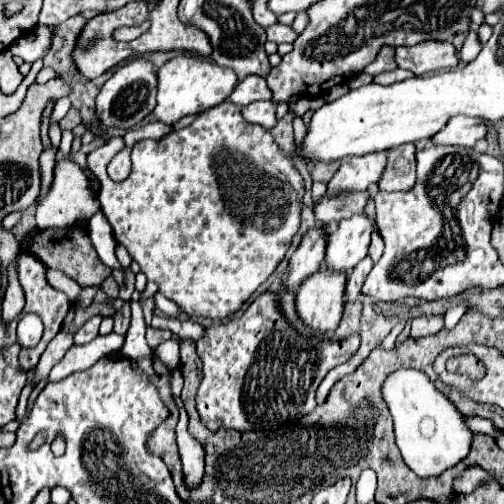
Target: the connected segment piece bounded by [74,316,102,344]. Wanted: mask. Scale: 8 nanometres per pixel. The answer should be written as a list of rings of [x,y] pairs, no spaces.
[[[92,316],[92,318],[80,328],[80,332],[74,334],[74,344],[86,344],[86,342],[90,342],[92,338],[96,338],[96,336],[98,336],[98,326],[100,326],[100,322],[102,322],[102,316]]]

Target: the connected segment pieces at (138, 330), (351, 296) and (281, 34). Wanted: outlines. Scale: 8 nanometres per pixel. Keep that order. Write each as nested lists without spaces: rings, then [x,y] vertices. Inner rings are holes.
[[[132,300],[132,322],[130,322],[130,328],[126,332],[126,340],[124,340],[120,354],[126,358],[134,358],[134,360],[150,356],[152,348],[148,346],[144,334],[146,334],[146,322],[144,322],[142,306]]]
[[[366,256],[350,274],[348,274],[348,282],[346,282],[346,300],[356,300],[362,294],[362,284],[372,268],[372,260]]]
[[[274,24],[266,30],[268,34],[268,40],[270,42],[276,42],[276,44],[282,44],[282,42],[294,42],[296,40],[296,32],[290,28],[290,26],[284,26],[284,24]]]

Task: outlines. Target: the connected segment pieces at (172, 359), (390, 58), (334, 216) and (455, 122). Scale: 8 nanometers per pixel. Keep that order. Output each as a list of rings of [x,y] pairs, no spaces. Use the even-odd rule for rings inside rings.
[[[176,338],[164,340],[164,342],[154,350],[154,356],[158,356],[170,370],[174,370],[174,368],[178,366],[178,358],[180,358],[180,340],[176,340]]]
[[[382,46],[380,52],[378,52],[378,56],[374,58],[374,62],[370,62],[370,64],[364,68],[364,72],[370,74],[370,76],[378,76],[378,74],[382,74],[382,72],[396,70],[398,64],[396,64],[396,60],[394,60],[394,52],[396,52],[394,46]]]
[[[364,190],[364,192],[346,192],[346,194],[336,196],[336,198],[324,196],[320,200],[320,204],[314,206],[314,214],[316,214],[318,222],[334,226],[334,222],[340,222],[344,218],[352,218],[354,214],[362,214],[368,200],[370,200],[368,190]]]
[[[454,116],[448,120],[448,124],[432,136],[432,144],[438,146],[464,146],[472,148],[476,140],[486,136],[486,126],[482,118],[466,118],[466,116]]]

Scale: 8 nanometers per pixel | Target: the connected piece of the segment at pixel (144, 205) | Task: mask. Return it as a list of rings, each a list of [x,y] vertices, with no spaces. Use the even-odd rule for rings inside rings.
[[[230,100],[208,108],[206,112],[198,114],[196,120],[182,130],[174,130],[168,136],[160,138],[160,140],[140,140],[132,146],[132,172],[124,182],[114,182],[106,168],[110,164],[110,160],[124,148],[124,140],[120,136],[112,138],[110,142],[106,142],[104,146],[96,148],[94,152],[88,154],[88,168],[96,174],[96,178],[100,180],[100,192],[98,192],[98,200],[102,204],[102,212],[108,218],[114,238],[118,244],[126,246],[126,250],[130,252],[130,256],[140,264],[140,270],[146,274],[148,280],[158,284],[158,292],[164,294],[168,300],[174,300],[176,304],[180,304],[182,312],[188,316],[206,316],[206,318],[226,318],[232,312],[236,312],[250,296],[252,292],[276,270],[276,266],[284,260],[294,234],[300,228],[300,212],[302,212],[302,196],[304,196],[304,180],[298,174],[298,170],[294,168],[294,164],[290,164],[290,160],[286,160],[286,156],[282,156],[282,150],[278,148],[278,144],[274,142],[274,138],[270,136],[270,132],[258,124],[250,124],[246,120],[242,120],[240,114],[240,106],[232,104]]]

